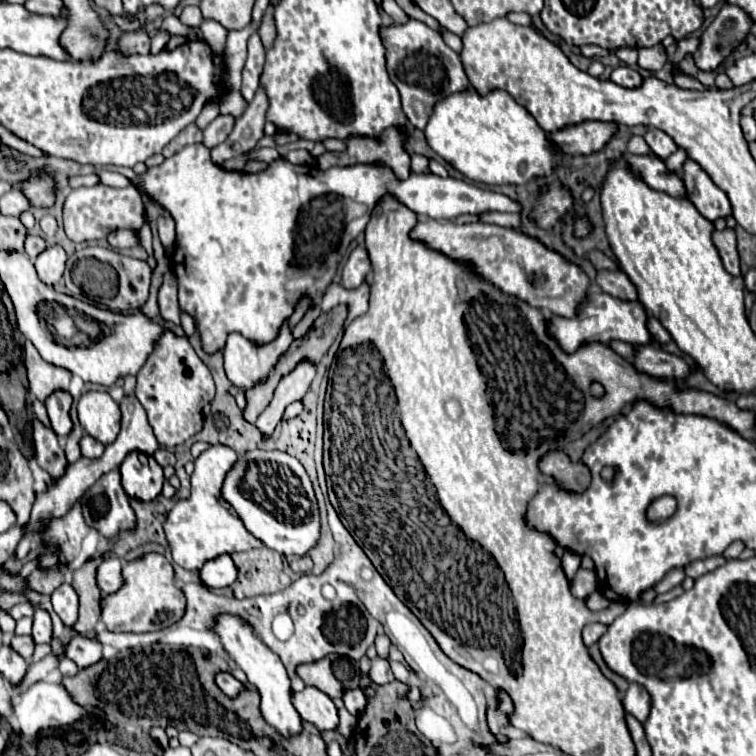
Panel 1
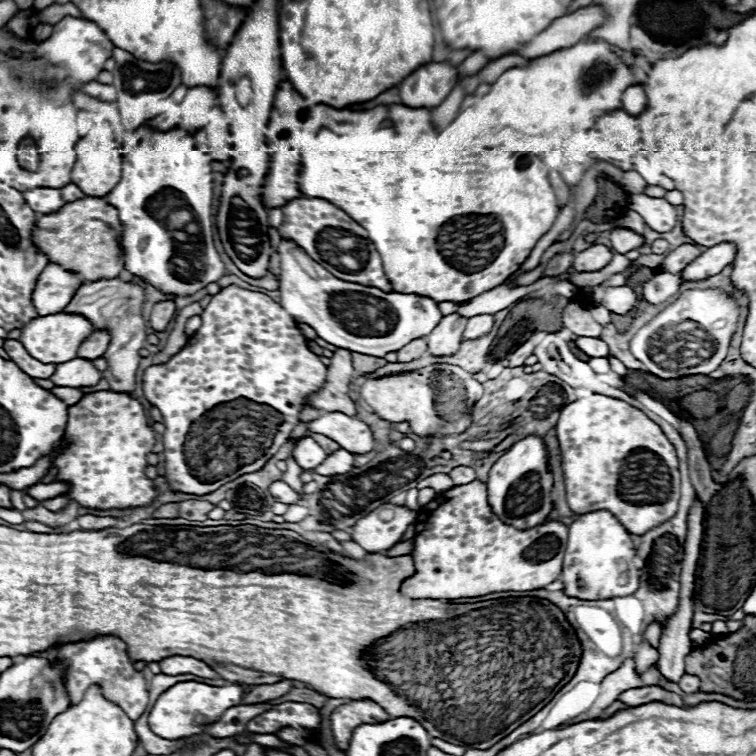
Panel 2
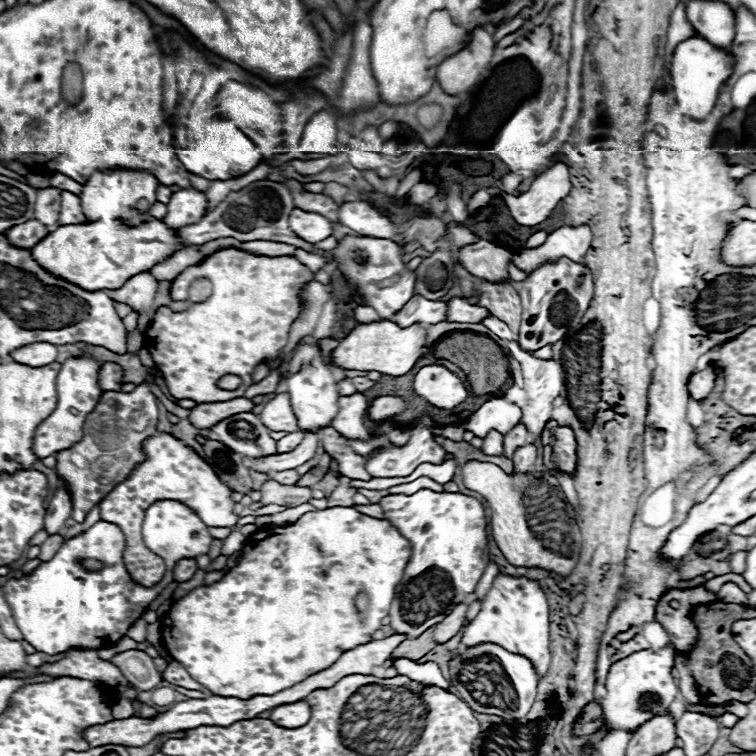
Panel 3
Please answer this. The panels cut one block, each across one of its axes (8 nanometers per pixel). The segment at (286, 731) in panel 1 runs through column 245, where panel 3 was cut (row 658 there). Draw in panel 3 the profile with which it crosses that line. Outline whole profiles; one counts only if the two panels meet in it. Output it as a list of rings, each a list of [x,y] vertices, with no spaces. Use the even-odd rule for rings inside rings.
[[[648,648],[634,652],[618,662],[614,662],[606,676],[606,696],[598,698],[596,704],[602,708],[604,716],[604,728],[602,732],[614,732],[614,730],[628,730],[634,732],[644,722],[652,720],[654,716],[660,716],[666,712],[670,702],[678,692],[674,692],[674,678],[670,674],[674,664],[674,650],[672,648]]]

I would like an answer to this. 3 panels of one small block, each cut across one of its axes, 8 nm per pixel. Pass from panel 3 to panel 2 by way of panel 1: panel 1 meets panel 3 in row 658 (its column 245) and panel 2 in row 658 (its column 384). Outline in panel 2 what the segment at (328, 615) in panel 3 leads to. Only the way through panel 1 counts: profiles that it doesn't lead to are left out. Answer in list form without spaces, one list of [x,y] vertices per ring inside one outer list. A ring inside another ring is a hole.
[[[170,656],[158,664],[162,668],[162,674],[194,674],[200,678],[218,678],[218,674],[206,662],[192,656]]]

